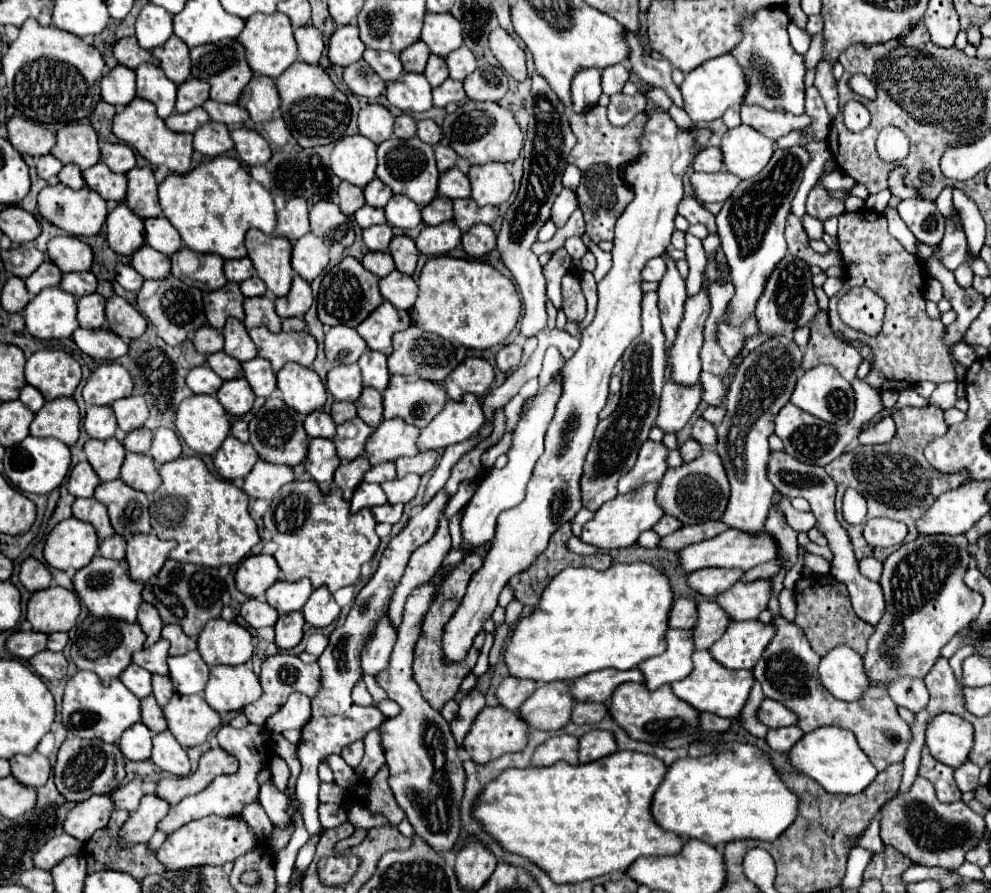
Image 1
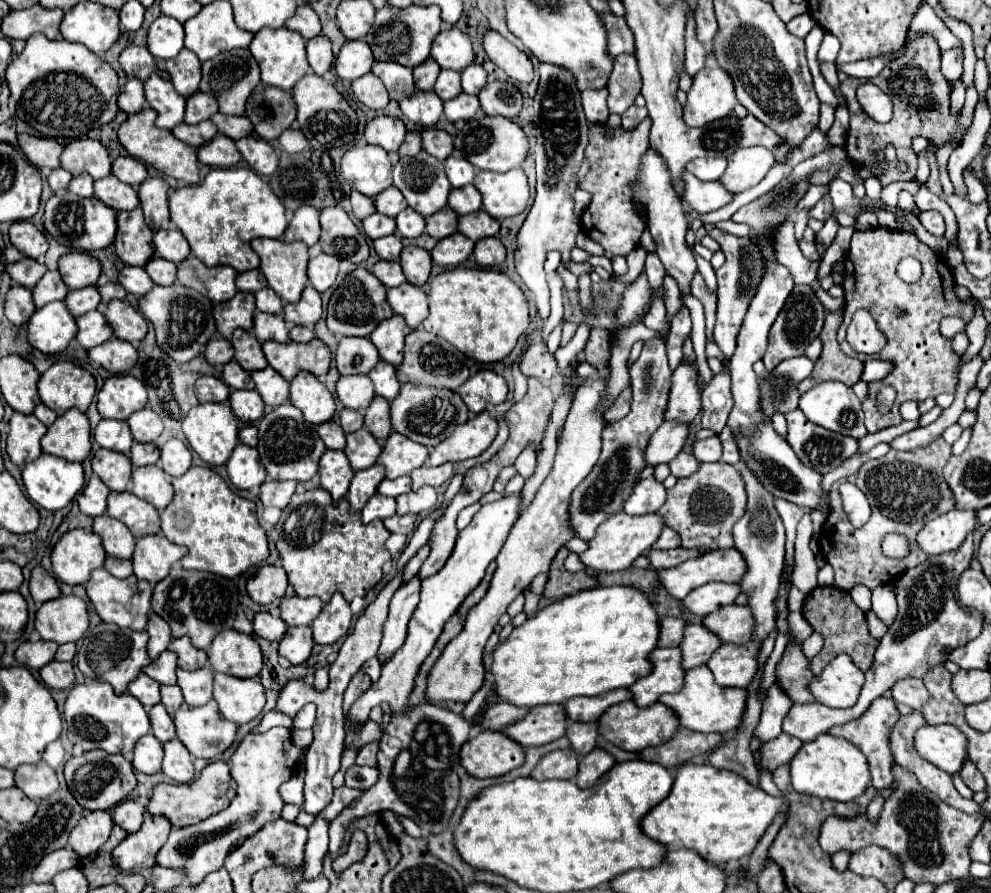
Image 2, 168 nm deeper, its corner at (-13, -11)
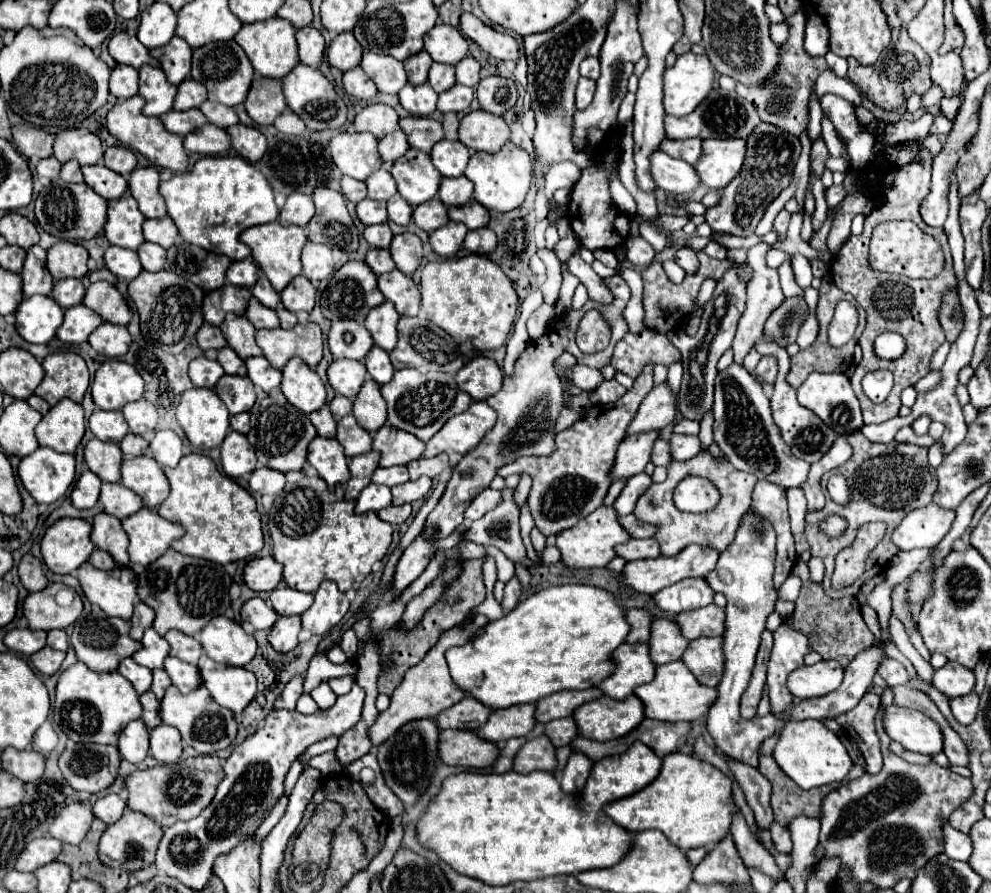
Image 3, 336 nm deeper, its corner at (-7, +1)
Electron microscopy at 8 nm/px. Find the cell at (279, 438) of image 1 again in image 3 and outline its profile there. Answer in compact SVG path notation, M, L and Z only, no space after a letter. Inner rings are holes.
M277 391L275 395L267 395L261 403L257 403L251 411L251 431L247 433L247 439L251 447L257 451L257 459L261 465L269 469L277 469L281 473L287 471L301 471L307 461L307 447L317 437L317 429L309 421L309 417L295 409L291 403L287 403L285 395Z

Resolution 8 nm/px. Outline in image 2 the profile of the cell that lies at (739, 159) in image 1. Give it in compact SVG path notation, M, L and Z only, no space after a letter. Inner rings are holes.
M747 147L727 157L727 171L721 175L721 185L729 193L741 193L755 187L775 165L775 157L765 147Z

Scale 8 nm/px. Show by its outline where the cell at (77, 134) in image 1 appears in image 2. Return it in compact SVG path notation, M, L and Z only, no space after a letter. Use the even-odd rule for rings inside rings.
M73 139L61 153L61 167L65 167L71 175L89 173L93 179L101 179L111 173L111 159L99 141Z

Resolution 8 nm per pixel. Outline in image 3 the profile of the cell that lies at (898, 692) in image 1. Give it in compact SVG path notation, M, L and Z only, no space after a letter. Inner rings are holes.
M885 659L885 661L879 665L877 673L887 681L889 687L895 687L895 685L907 685L907 683L909 683L907 669L905 669L899 661L895 661L895 659Z

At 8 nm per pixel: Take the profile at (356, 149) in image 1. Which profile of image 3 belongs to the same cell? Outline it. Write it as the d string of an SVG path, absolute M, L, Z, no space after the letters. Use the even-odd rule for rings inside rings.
M339 133L329 143L333 163L343 175L357 181L367 181L367 177L381 169L381 155L377 151L377 137L369 133Z

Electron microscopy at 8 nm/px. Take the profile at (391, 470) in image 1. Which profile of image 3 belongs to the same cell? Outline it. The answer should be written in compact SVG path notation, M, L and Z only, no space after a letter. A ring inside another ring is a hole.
M379 467L375 473L373 473L373 483L377 485L387 485L387 487L393 487L393 485L399 485L399 483L405 483L409 481L409 475L407 475L407 467Z

